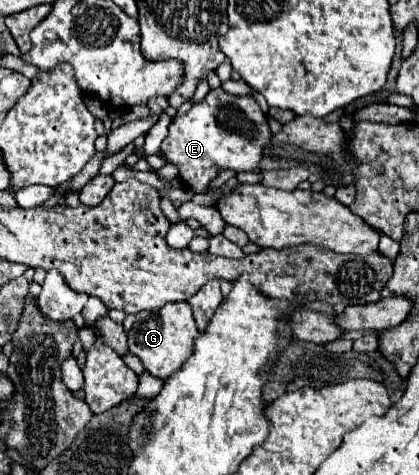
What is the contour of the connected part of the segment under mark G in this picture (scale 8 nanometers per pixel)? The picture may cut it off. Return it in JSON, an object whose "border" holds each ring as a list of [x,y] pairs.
{"border":[[[168,303],[156,311],[140,311],[136,313],[134,327],[128,331],[128,349],[142,361],[144,369],[154,377],[166,379],[176,373],[184,361],[194,351],[194,337],[198,335],[196,321],[192,319],[190,305],[184,303]]]}

